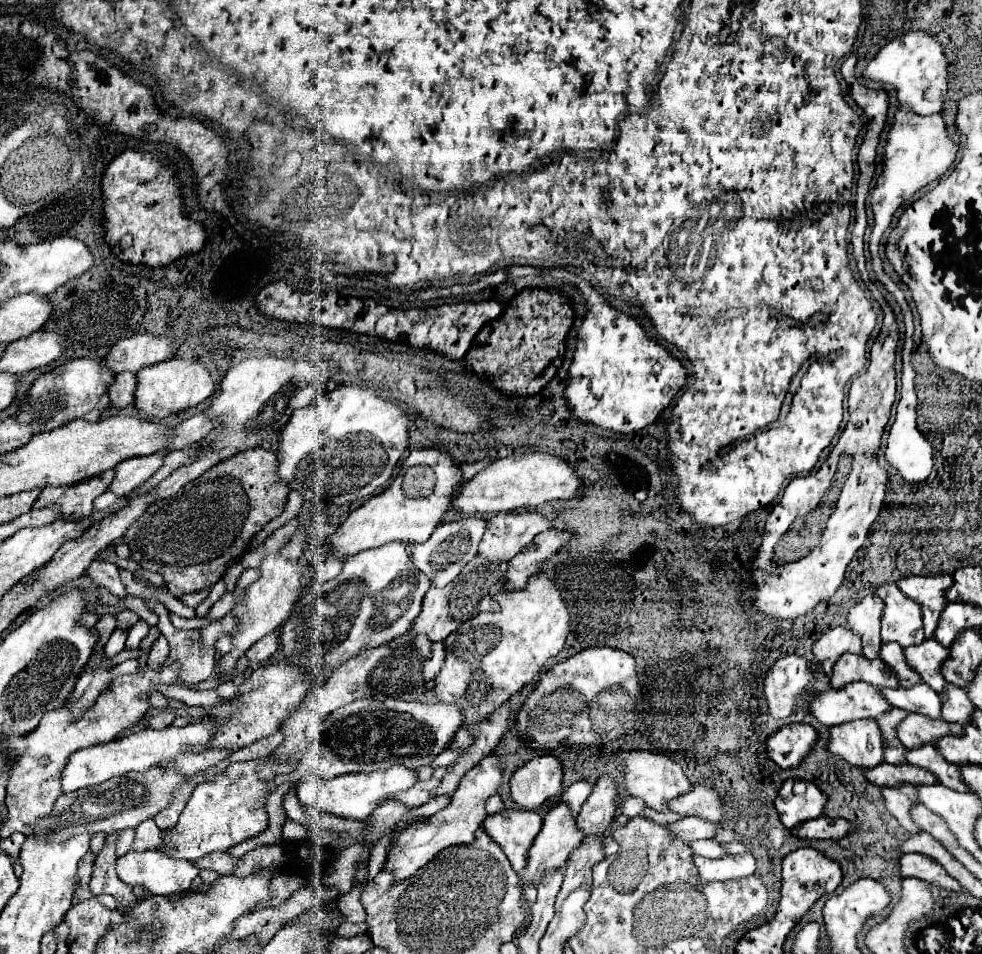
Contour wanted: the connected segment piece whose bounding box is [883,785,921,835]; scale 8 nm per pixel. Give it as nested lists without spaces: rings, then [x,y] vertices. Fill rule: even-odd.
[[[903,785],[899,789],[889,789],[889,787],[883,787],[883,797],[885,797],[885,805],[889,809],[889,813],[913,835],[921,833],[921,829],[915,825],[915,821],[911,819],[911,809],[915,805],[919,805],[919,797],[917,797],[917,791],[915,787],[909,787],[909,785]]]

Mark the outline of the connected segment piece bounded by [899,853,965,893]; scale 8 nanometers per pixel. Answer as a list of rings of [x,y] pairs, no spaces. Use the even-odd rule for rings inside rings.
[[[905,853],[899,859],[901,863],[901,875],[903,877],[915,877],[915,879],[923,879],[927,883],[939,885],[943,889],[951,889],[951,891],[965,891],[961,887],[961,883],[957,883],[939,863],[935,863],[935,859],[927,857],[927,855],[919,855],[919,853]]]

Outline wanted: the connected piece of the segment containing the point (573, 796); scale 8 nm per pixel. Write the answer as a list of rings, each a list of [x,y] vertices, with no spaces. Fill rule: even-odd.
[[[579,781],[575,787],[569,787],[567,789],[567,793],[563,795],[563,803],[567,803],[571,809],[573,809],[573,813],[577,815],[579,813],[579,807],[587,801],[587,797],[591,795],[591,791],[593,791],[593,783],[591,781]],[[577,785],[579,785],[579,789],[577,789]]]

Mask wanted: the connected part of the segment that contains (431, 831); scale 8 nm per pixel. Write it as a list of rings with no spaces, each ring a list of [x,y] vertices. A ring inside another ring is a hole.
[[[491,753],[479,763],[479,767],[467,773],[467,779],[463,779],[463,783],[457,787],[449,805],[443,811],[435,813],[431,819],[423,819],[419,823],[409,825],[407,829],[403,829],[403,833],[397,835],[393,847],[387,853],[387,863],[383,869],[391,869],[395,871],[397,879],[405,879],[411,877],[419,867],[429,863],[441,849],[449,845],[471,845],[477,827],[487,817],[485,803],[491,795],[499,791],[501,783],[503,783],[503,763],[499,755]]]

